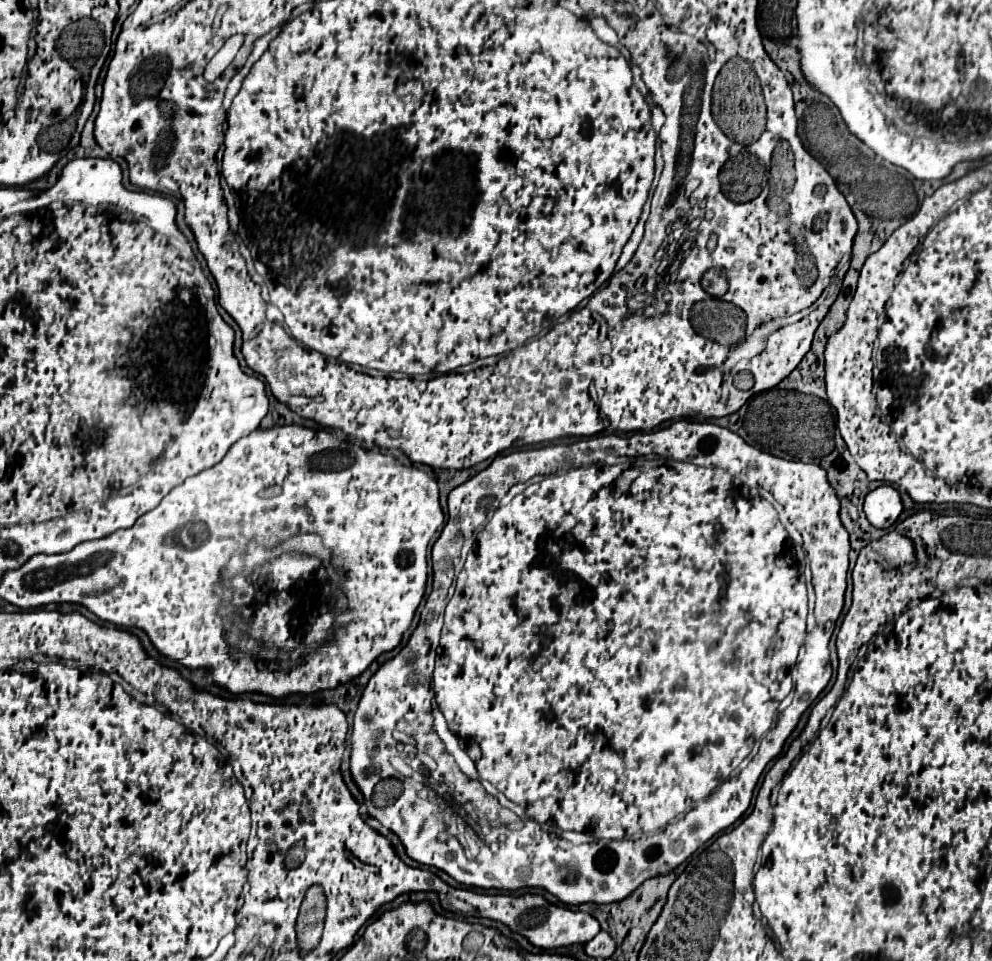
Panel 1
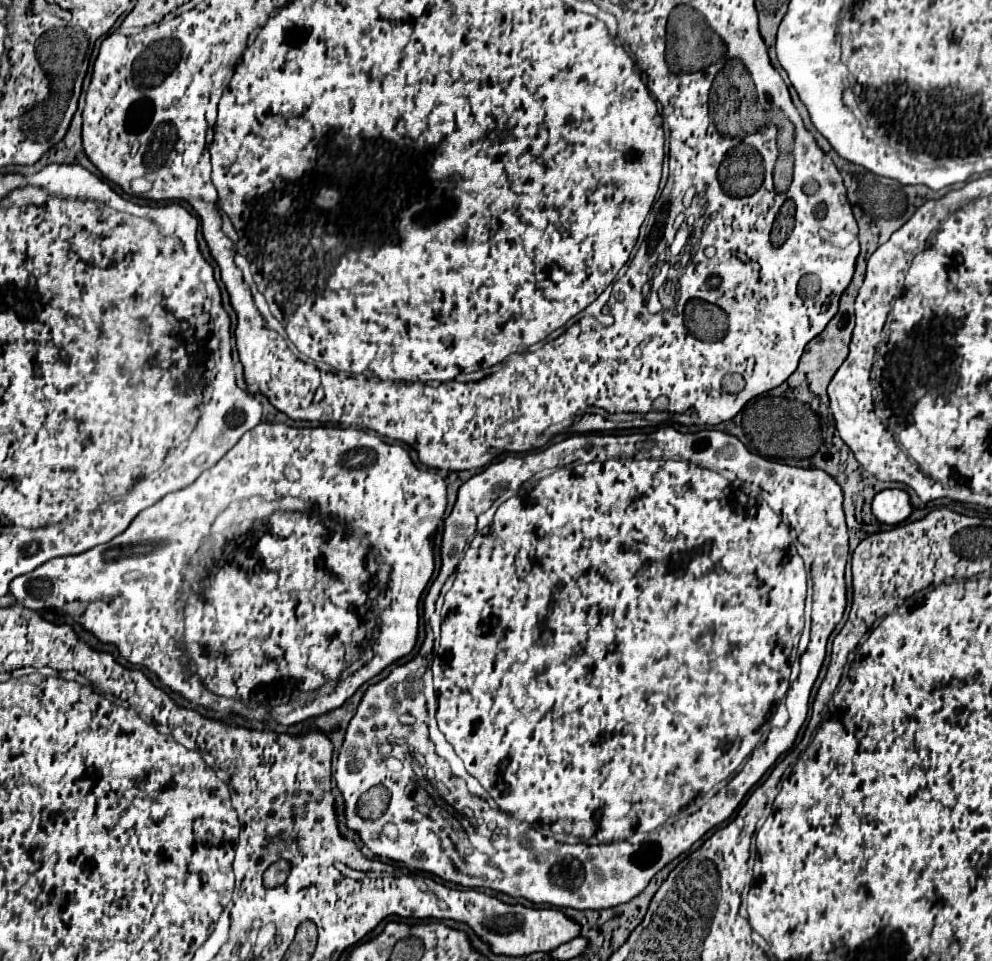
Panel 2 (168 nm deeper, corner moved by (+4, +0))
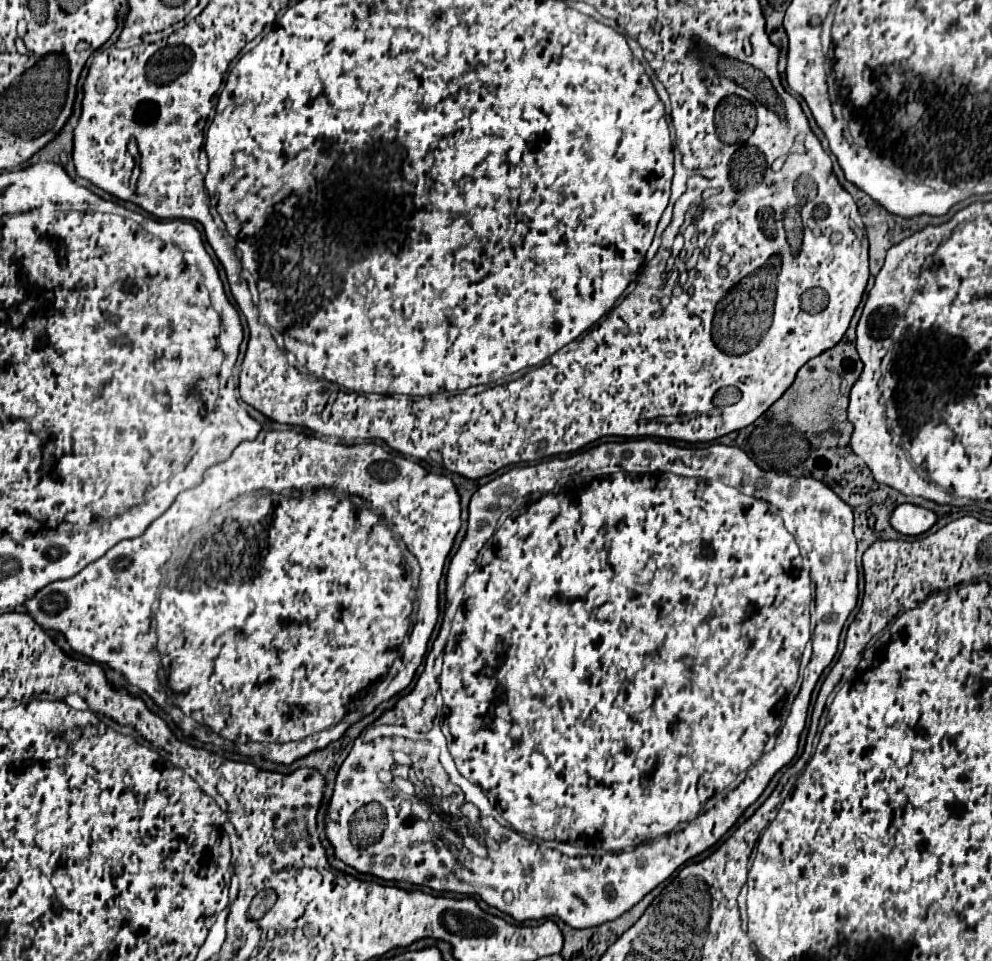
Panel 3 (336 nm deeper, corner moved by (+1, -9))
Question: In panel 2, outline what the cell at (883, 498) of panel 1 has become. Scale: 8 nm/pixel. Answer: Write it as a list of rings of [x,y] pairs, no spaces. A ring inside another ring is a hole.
[[[882,490],[872,500],[872,512],[874,518],[882,524],[896,526],[902,520],[906,520],[912,512],[910,498],[904,490]]]

